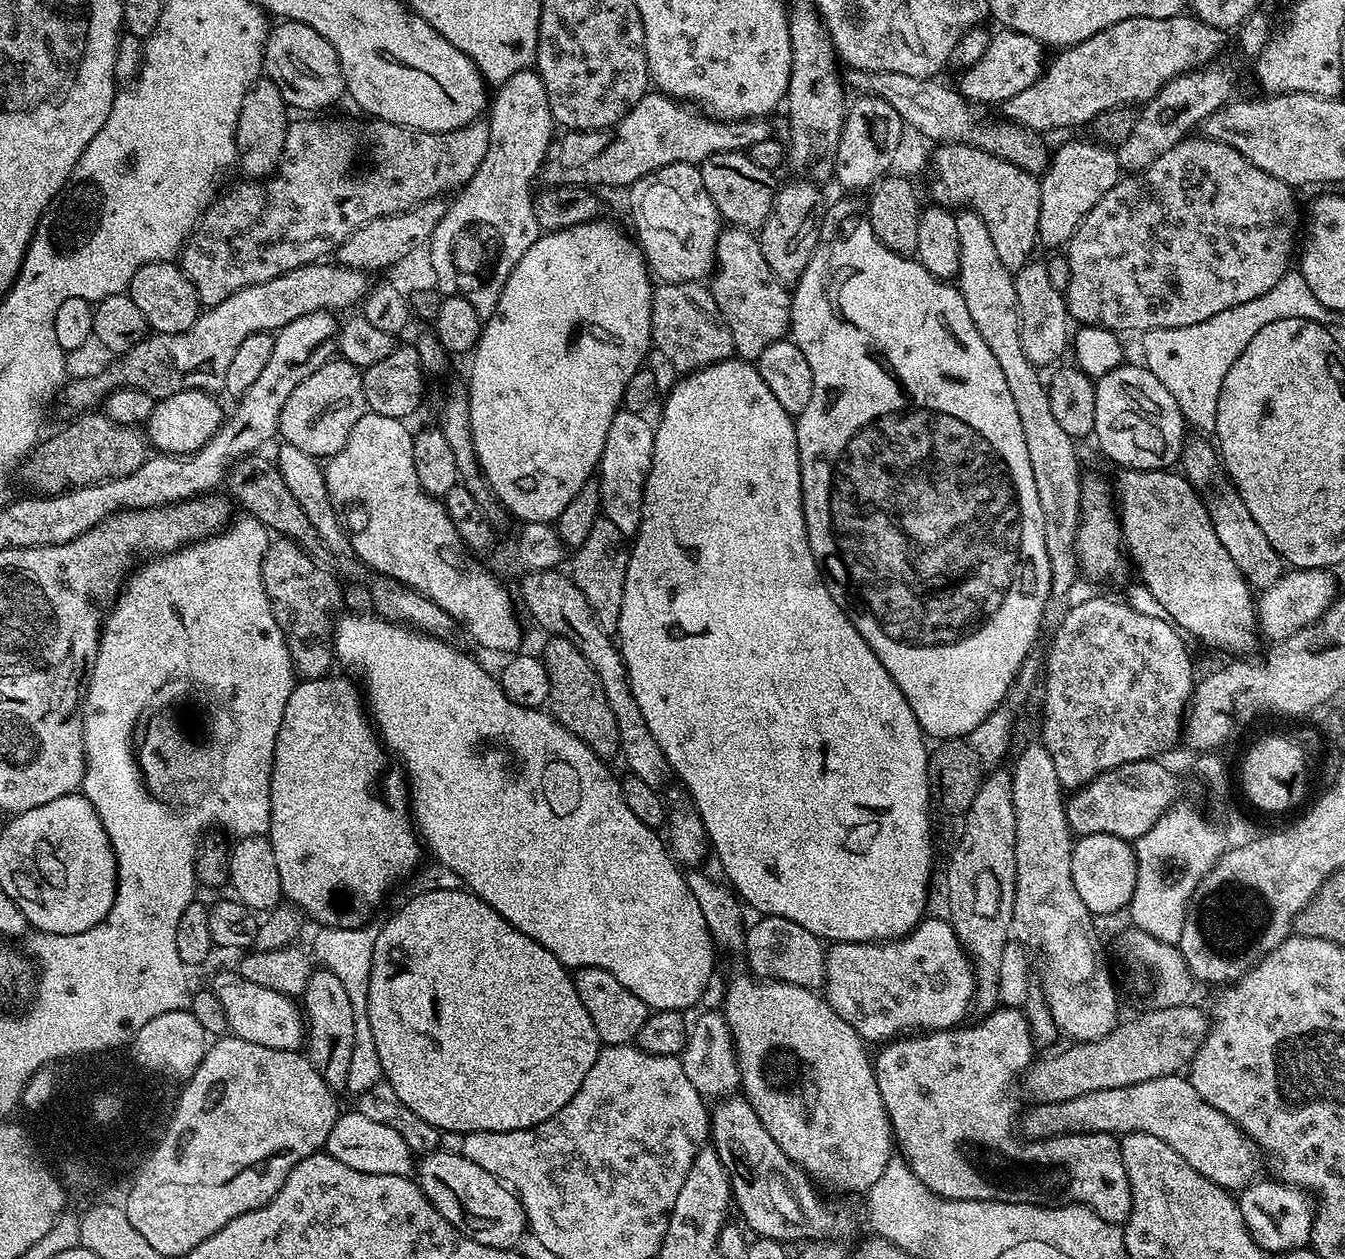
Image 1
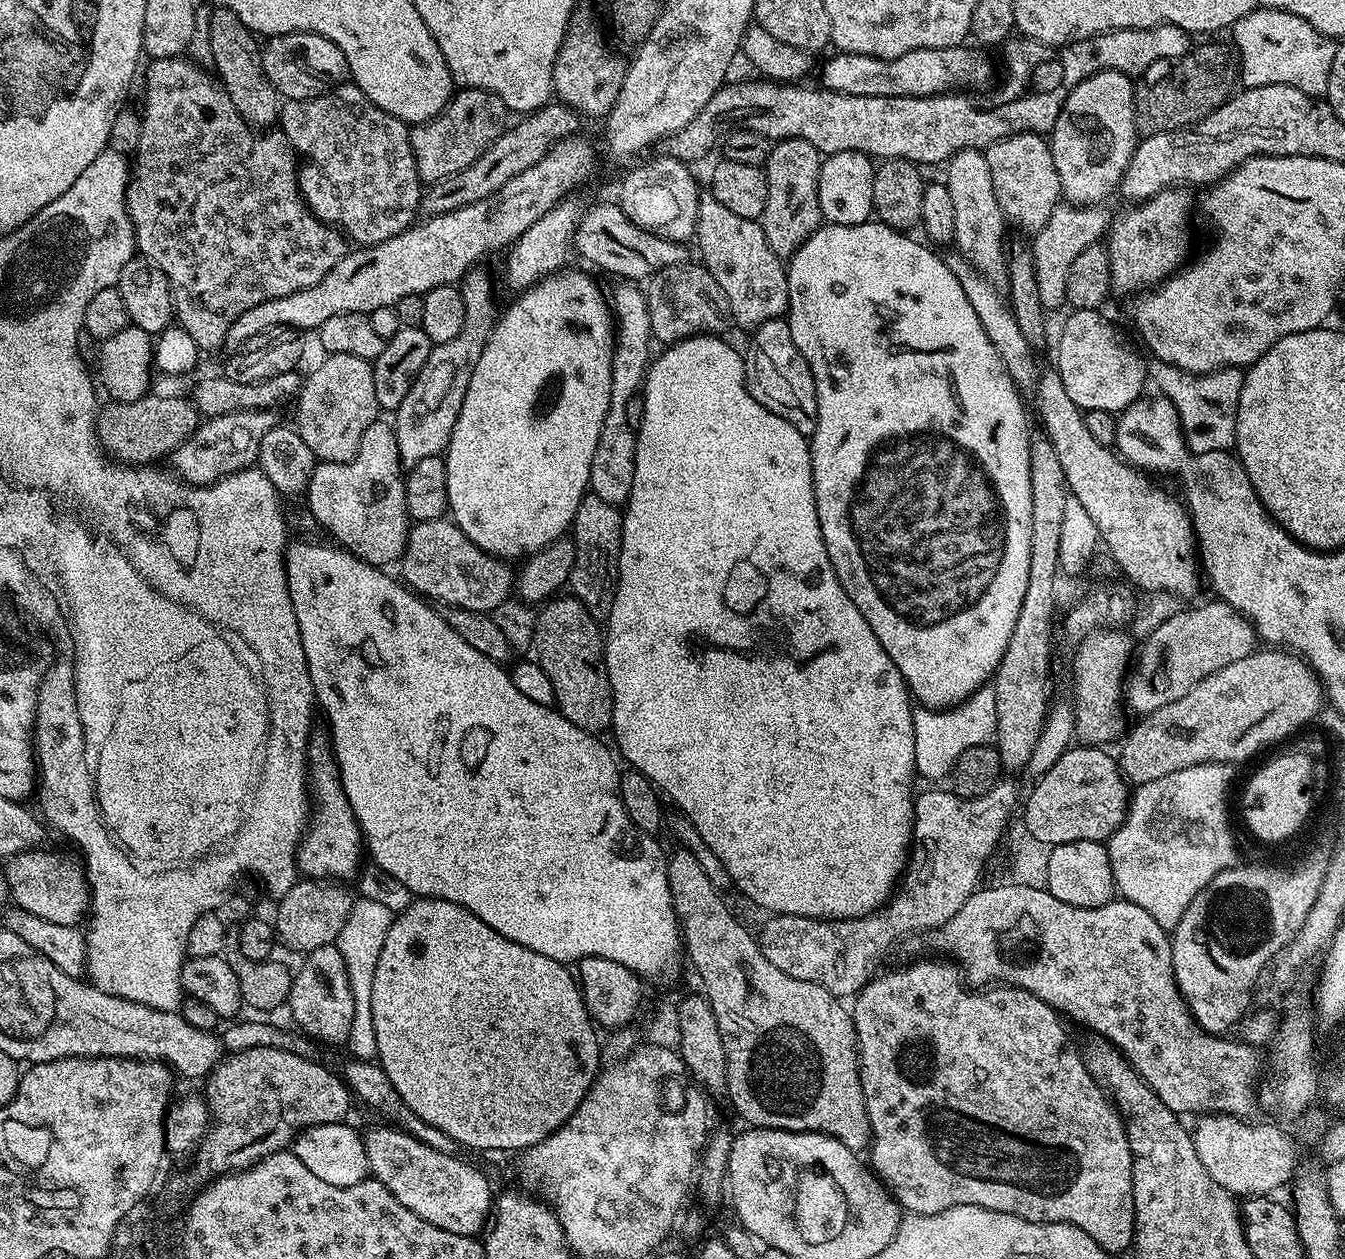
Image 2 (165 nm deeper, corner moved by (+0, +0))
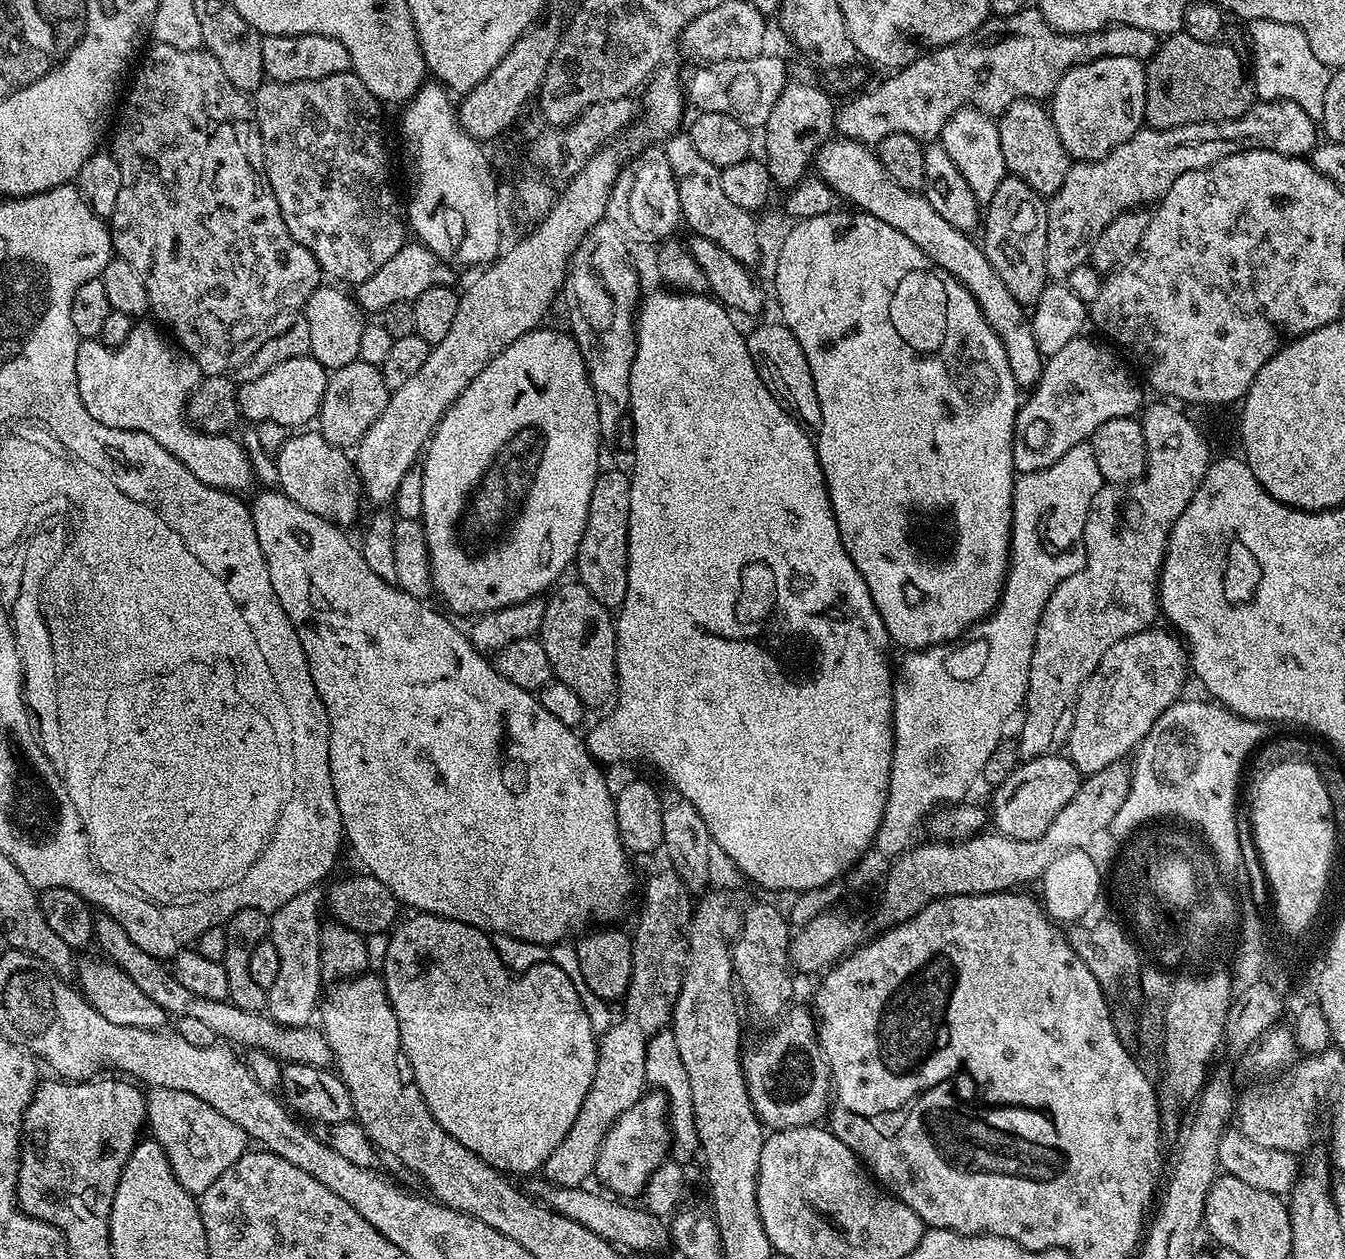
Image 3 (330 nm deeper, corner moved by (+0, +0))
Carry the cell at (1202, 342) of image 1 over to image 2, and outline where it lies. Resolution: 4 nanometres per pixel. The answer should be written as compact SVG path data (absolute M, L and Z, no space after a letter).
M1153 359L1150 364L1150 380L1156 383L1155 391L1169 400L1178 410L1180 428L1188 451L1193 454L1232 452L1236 447L1236 419L1238 398L1242 394L1244 372L1239 368L1219 368L1217 372L1184 372L1173 364L1163 364Z

